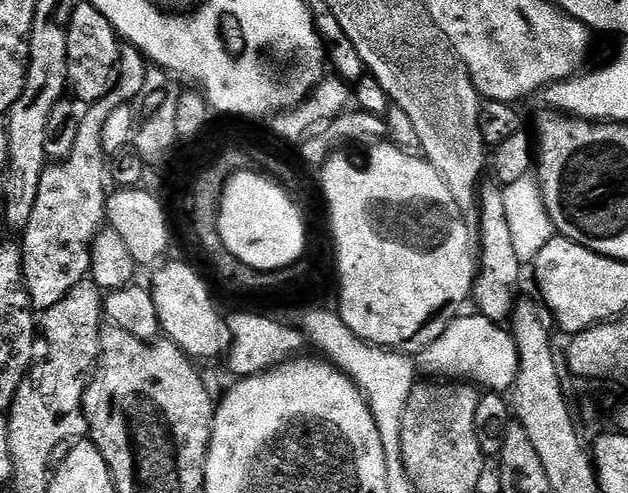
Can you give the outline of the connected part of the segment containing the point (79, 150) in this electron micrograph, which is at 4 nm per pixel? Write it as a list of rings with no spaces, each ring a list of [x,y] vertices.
[[[124,47],[119,50],[118,72],[114,77],[114,84],[104,97],[89,104],[80,114],[78,123],[78,143],[74,143],[74,151],[64,161],[49,164],[42,175],[42,183],[38,183],[38,200],[34,202],[34,211],[30,214],[30,223],[22,231],[22,267],[24,268],[24,282],[32,300],[33,310],[43,311],[54,307],[54,303],[62,303],[78,283],[82,283],[92,271],[92,245],[100,230],[105,228],[108,216],[109,182],[106,180],[106,154],[102,147],[102,128],[106,127],[106,119],[118,107],[131,105],[138,95],[146,74],[150,68],[143,53],[137,49]]]

